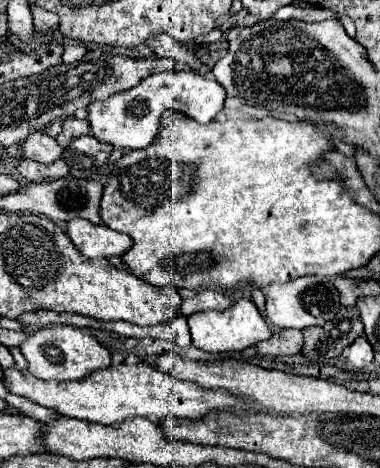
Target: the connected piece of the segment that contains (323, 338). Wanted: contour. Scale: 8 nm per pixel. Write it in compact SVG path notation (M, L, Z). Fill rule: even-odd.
M356 308L340 310L330 324L322 328L306 328L304 330L304 350L302 354L308 356L312 362L326 364L328 360L342 354L346 346L350 346L360 334L364 332L362 322L358 320Z

